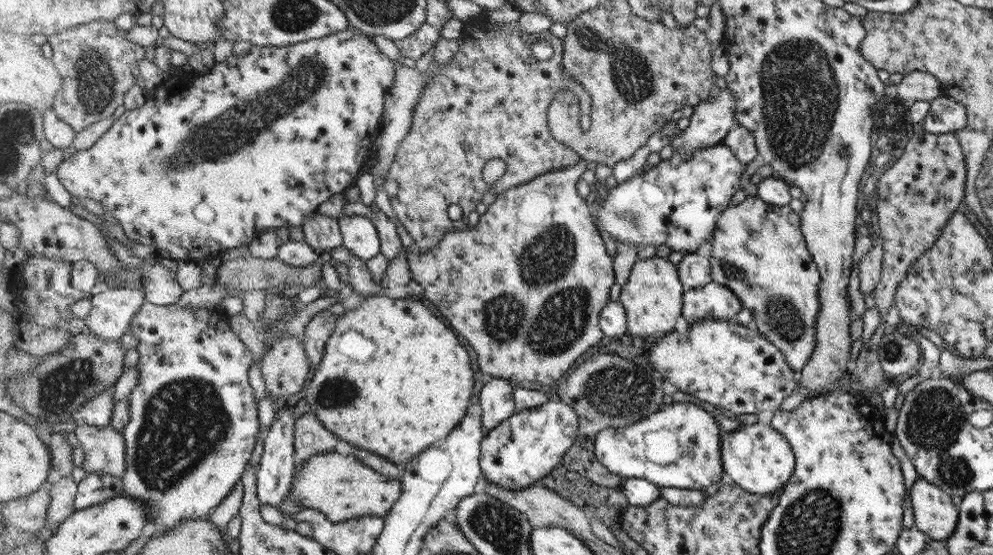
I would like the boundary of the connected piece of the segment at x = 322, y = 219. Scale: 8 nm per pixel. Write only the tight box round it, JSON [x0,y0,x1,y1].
[300,212,343,256]

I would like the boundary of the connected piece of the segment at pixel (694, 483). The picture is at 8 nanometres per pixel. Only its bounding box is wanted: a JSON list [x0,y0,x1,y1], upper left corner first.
[594,402,724,490]

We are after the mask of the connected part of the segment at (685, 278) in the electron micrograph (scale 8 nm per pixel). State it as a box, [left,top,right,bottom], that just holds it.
[677,253,712,290]

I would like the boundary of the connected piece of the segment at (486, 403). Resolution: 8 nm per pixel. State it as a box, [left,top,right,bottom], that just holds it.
[479,378,516,429]

